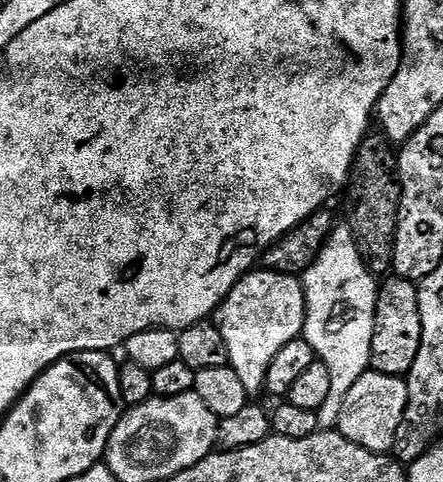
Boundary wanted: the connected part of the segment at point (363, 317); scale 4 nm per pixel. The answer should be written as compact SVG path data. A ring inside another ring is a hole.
M335 225L320 256L301 275L306 297L306 329L304 337L312 344L315 355L332 372L332 392L318 409L318 425L322 430L334 430L344 408L352 384L370 370L372 332L376 320L376 300L379 283L366 267L362 250L349 225Z

